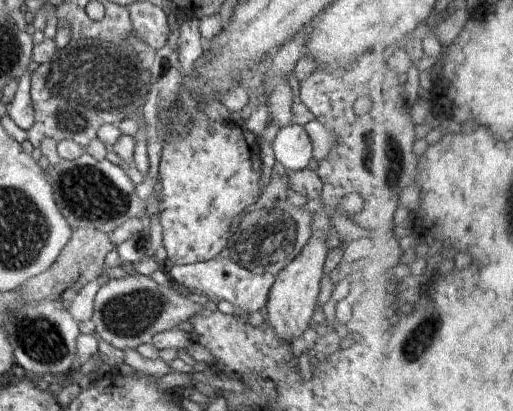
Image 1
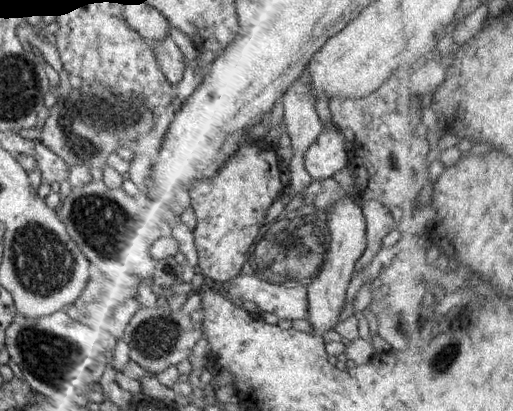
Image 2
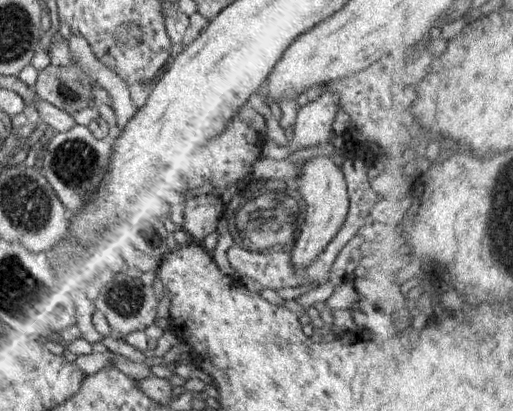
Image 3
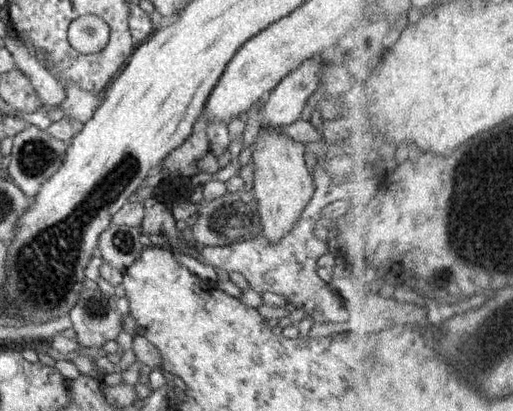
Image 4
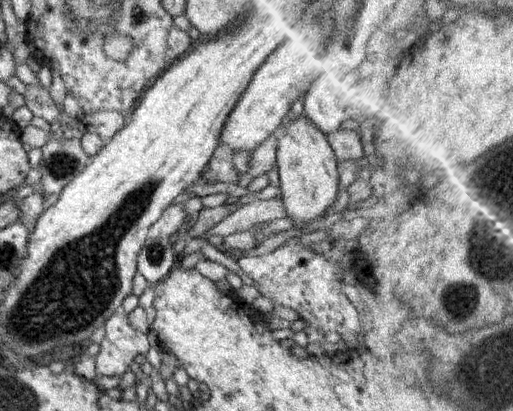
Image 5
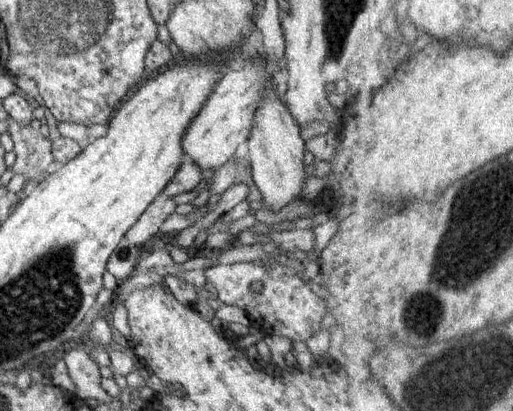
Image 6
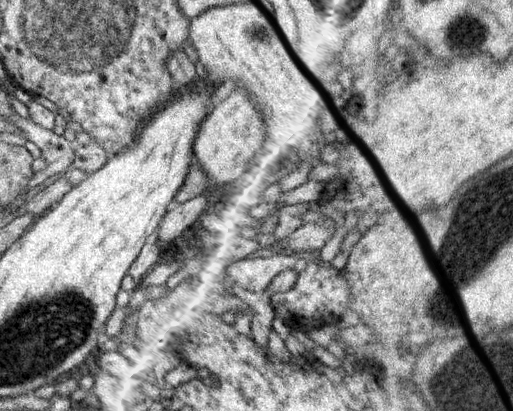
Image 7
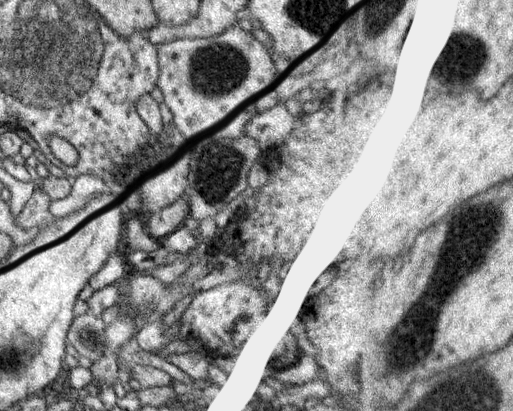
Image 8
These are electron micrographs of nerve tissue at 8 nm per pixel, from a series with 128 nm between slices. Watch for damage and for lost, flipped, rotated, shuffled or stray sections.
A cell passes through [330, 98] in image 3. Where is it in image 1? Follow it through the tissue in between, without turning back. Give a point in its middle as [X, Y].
[294, 150]

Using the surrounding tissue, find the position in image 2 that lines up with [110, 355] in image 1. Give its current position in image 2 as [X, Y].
[144, 374]

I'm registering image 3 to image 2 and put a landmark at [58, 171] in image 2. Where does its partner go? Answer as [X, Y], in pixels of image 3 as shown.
[50, 118]

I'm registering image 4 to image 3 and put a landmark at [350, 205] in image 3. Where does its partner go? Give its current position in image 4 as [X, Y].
[316, 199]

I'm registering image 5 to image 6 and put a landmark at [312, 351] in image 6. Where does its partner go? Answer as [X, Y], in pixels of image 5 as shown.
[342, 346]

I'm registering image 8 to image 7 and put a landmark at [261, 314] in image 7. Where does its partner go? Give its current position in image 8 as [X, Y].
[217, 338]

